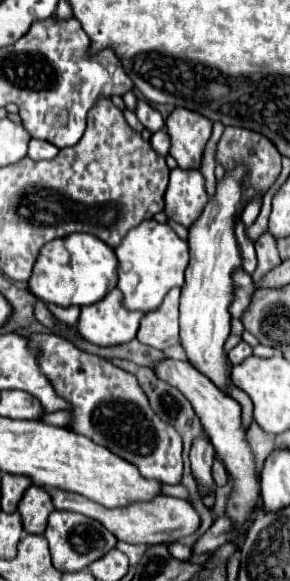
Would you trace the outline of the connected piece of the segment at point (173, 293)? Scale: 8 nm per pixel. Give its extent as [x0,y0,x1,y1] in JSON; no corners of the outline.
[136,288,180,350]

